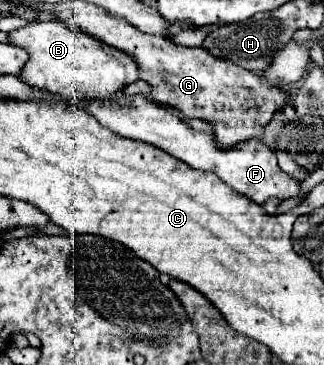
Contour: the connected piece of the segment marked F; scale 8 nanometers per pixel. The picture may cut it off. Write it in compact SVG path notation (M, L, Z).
M119 96L119 102L89 102L87 112L99 120L99 124L115 130L119 136L135 138L153 146L159 146L161 150L167 150L171 156L183 160L195 170L207 170L217 174L227 186L237 190L239 194L245 194L257 204L267 202L267 198L295 198L299 196L299 180L293 180L293 176L285 174L275 158L275 150L261 142L261 138L249 138L245 142L239 142L231 148L221 148L215 140L213 132L199 132L189 128L179 114L173 110L147 100L145 96Z

